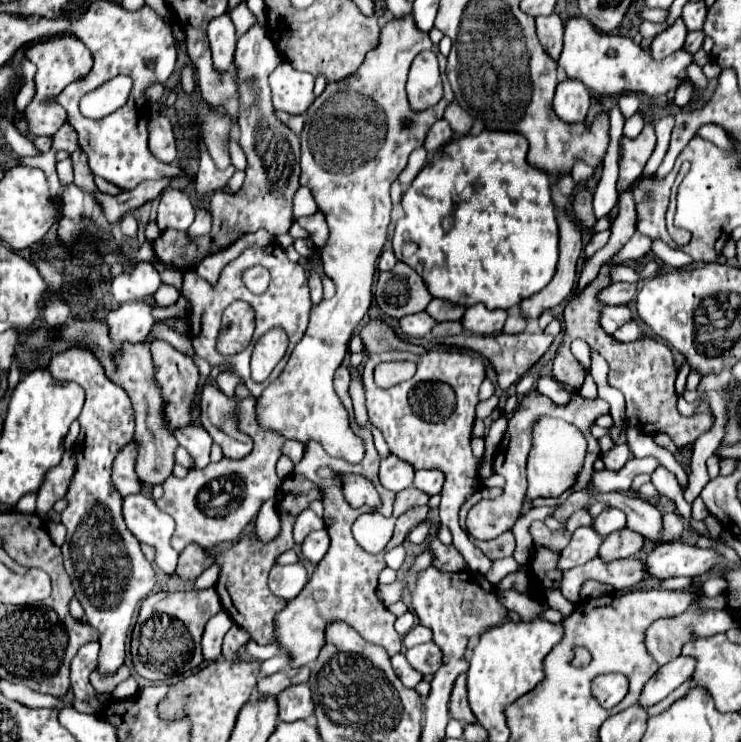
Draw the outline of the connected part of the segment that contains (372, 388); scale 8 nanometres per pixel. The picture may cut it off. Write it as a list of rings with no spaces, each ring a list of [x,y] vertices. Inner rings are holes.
[[[387,351],[387,353],[371,353],[369,361],[363,369],[363,383],[367,395],[369,421],[377,427],[391,453],[403,457],[413,469],[439,469],[445,475],[445,483],[441,491],[439,504],[440,523],[446,525],[453,538],[453,547],[465,555],[469,569],[485,573],[491,567],[491,561],[481,553],[479,547],[473,545],[467,531],[459,524],[459,510],[462,504],[477,491],[477,465],[479,459],[471,453],[471,427],[475,421],[475,405],[479,403],[479,385],[485,379],[485,367],[479,357],[467,353],[445,353],[445,351],[429,351],[425,355],[415,355],[409,351]],[[409,359],[417,365],[417,373],[413,379],[403,381],[391,389],[381,389],[373,381],[373,369],[381,361]]]

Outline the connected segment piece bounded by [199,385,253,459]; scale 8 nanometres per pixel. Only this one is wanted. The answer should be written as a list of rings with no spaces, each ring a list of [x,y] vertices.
[[[207,385],[201,391],[201,415],[199,421],[213,437],[215,443],[223,447],[225,457],[241,459],[251,453],[253,439],[237,429],[235,421],[235,401],[231,401],[217,387]]]

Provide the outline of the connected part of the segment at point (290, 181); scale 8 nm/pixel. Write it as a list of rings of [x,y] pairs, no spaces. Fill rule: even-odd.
[[[263,25],[251,27],[243,37],[237,39],[237,51],[235,51],[235,69],[239,83],[237,123],[241,129],[239,145],[247,157],[243,187],[237,191],[237,195],[233,193],[233,197],[215,197],[213,193],[209,205],[213,217],[213,229],[209,235],[189,241],[187,233],[173,233],[173,229],[167,229],[155,241],[155,255],[161,261],[177,269],[191,269],[203,257],[227,249],[239,233],[253,233],[257,229],[267,229],[273,235],[281,235],[287,233],[287,229],[291,227],[293,223],[291,207],[293,207],[293,195],[299,189],[301,167],[299,167],[299,137],[289,127],[285,127],[283,121],[277,121],[275,109],[271,105],[269,75],[281,61],[283,61],[281,53],[277,51],[275,41],[267,37],[267,29]]]

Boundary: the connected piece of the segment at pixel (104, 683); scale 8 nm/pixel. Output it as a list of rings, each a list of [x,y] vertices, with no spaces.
[[[125,665],[121,667],[121,671],[116,671],[113,675],[108,676],[100,675],[97,669],[95,669],[90,674],[90,681],[98,693],[107,693],[107,695],[111,695],[112,698],[113,689],[115,689],[121,681],[125,681],[129,675],[131,675],[131,673],[129,673],[129,669],[127,669]]]

